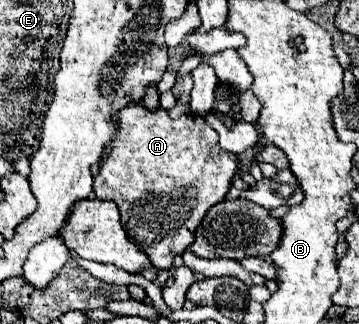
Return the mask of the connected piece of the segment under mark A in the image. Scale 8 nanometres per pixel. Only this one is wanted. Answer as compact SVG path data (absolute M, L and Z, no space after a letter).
M130 104L128 108L124 108L124 112L120 112L118 116L118 138L112 142L112 152L110 156L106 158L106 162L102 164L100 168L100 174L94 178L94 192L96 192L96 198L100 200L112 200L118 204L120 208L120 216L122 216L122 226L128 234L128 238L142 250L146 252L146 256L150 258L152 266L156 270L168 270L174 262L174 256L182 254L190 244L192 244L192 236L194 236L194 230L198 228L200 220L204 218L204 212L208 212L208 208L212 204L218 204L220 200L224 200L224 196L228 194L228 188L230 188L230 182L232 178L236 176L236 170L238 170L238 164L236 164L236 156L234 154L226 154L220 150L218 146L218 134L202 120L202 116L196 116L196 114L186 114L182 116L180 120L172 120L168 116L168 112L164 108L158 108L156 112L148 112L144 108L144 104Z

